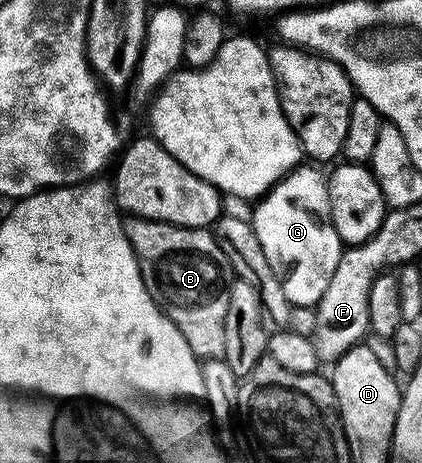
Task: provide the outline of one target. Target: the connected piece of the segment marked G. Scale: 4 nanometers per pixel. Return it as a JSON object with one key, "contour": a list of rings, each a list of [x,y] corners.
{"contour":[[[296,169],[283,176],[261,201],[254,204],[255,219],[253,226],[261,241],[261,249],[265,249],[265,257],[269,257],[269,265],[274,271],[281,272],[285,297],[292,308],[314,308],[321,301],[325,289],[329,289],[329,281],[337,269],[337,261],[345,250],[345,244],[340,241],[337,229],[330,221],[329,193],[327,179],[319,171],[303,171]]]}

